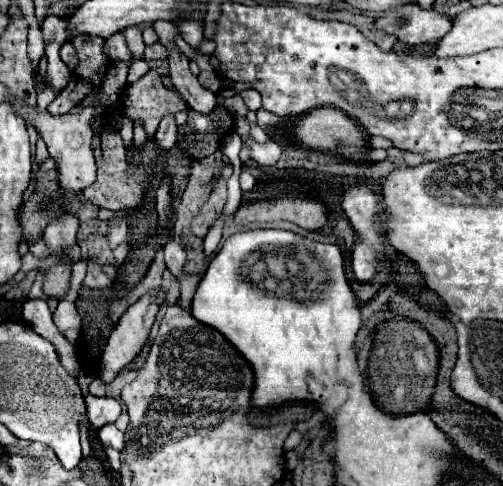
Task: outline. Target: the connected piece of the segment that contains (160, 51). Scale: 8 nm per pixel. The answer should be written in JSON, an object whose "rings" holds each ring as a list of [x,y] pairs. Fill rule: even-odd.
{"rings":[[[154,43],[154,45],[148,45],[144,49],[144,59],[148,61],[154,61],[154,59],[166,59],[166,47],[160,47],[160,43]]]}

